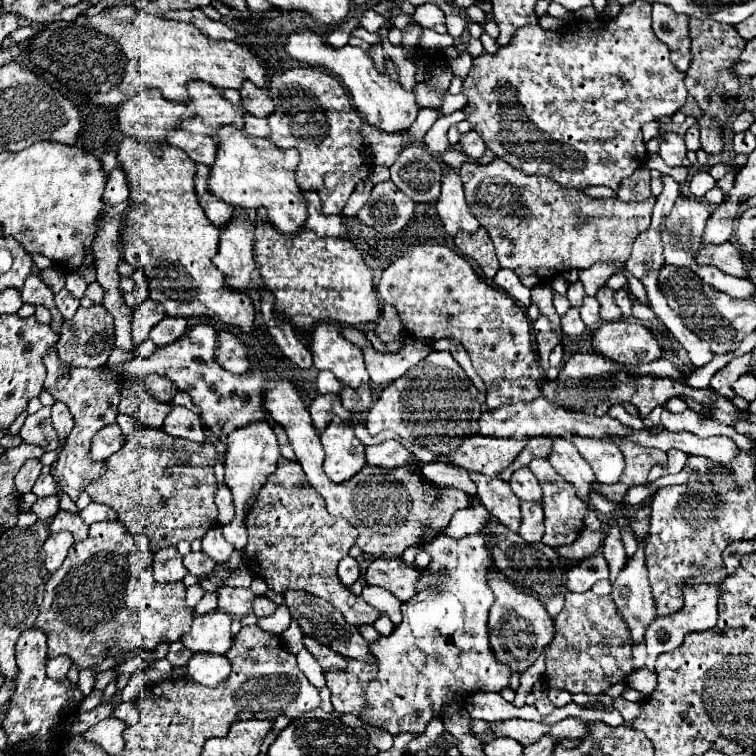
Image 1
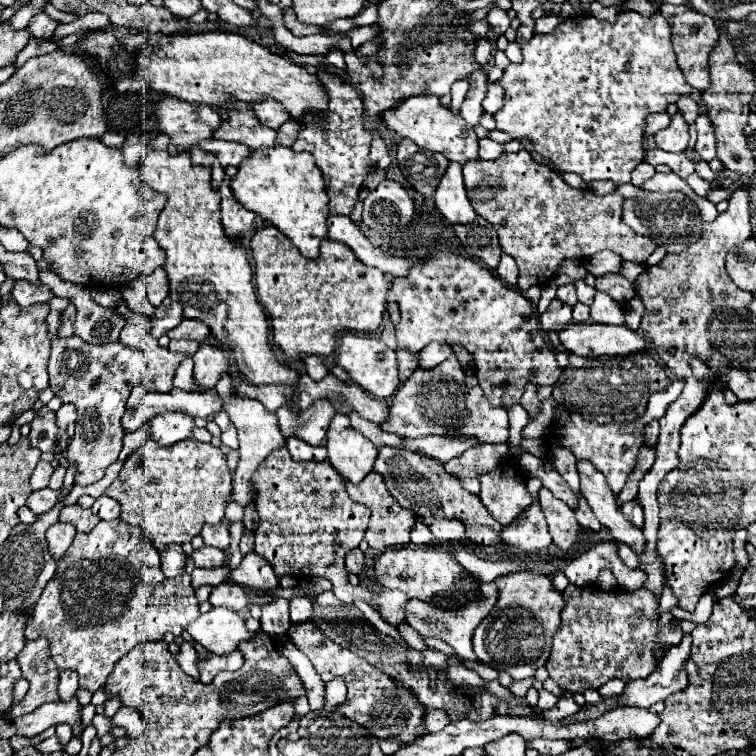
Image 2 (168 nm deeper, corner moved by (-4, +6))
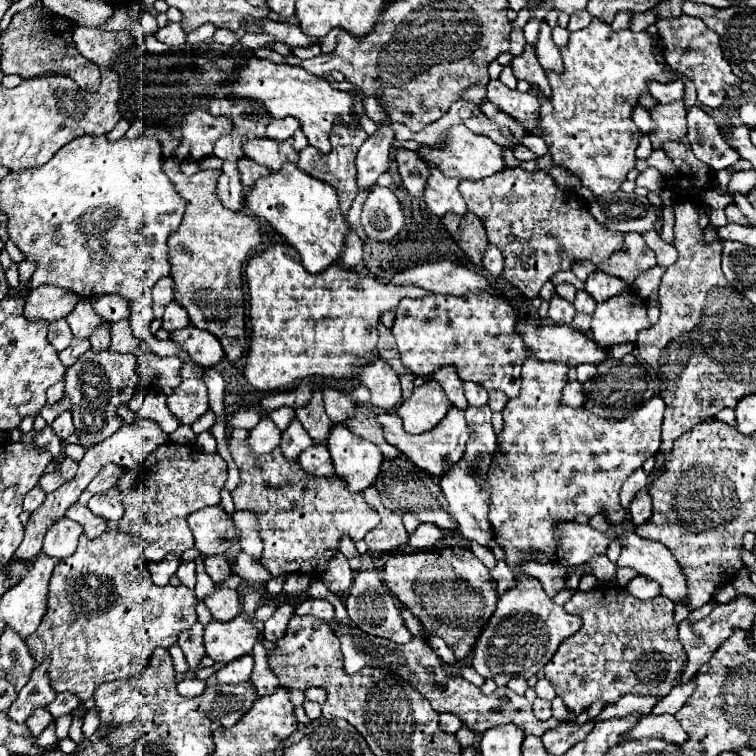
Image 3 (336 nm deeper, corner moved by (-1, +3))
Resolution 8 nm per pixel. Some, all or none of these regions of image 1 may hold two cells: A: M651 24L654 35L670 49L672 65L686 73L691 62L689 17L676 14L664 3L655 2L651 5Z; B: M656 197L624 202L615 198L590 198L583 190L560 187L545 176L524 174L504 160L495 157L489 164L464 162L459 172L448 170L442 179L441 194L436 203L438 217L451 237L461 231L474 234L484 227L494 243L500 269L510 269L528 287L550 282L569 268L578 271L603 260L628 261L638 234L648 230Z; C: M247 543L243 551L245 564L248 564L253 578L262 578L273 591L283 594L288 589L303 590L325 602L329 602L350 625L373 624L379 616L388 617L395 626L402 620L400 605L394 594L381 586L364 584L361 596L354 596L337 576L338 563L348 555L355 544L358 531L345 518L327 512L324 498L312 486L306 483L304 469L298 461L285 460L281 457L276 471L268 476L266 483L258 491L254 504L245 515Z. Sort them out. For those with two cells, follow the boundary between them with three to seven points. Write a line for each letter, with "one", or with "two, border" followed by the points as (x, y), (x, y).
A: one
B: two, border (458, 172), (462, 182), (465, 202), (480, 227)
C: two, border (361, 596), (371, 605), (381, 614)

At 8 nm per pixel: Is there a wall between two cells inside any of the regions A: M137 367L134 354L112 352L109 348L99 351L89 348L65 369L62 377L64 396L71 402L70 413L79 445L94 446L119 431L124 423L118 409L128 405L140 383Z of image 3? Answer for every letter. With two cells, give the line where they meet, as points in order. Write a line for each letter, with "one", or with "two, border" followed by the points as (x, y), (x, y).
A: one

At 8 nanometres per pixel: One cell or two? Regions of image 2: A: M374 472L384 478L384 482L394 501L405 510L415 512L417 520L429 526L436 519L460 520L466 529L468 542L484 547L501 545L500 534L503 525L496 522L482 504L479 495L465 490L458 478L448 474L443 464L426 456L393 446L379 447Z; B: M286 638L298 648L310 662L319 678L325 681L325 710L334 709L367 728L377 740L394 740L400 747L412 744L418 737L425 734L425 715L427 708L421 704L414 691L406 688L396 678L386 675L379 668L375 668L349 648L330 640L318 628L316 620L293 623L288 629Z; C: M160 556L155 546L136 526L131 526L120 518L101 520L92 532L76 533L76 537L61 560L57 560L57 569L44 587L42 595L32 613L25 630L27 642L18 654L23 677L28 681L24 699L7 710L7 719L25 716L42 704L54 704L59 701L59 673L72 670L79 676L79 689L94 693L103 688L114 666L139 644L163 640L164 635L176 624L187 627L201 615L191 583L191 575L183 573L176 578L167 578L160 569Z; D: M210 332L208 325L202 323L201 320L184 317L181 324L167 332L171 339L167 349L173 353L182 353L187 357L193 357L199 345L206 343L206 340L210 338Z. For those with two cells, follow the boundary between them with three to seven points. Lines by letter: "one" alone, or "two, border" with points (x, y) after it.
A: one
B: two, border (326, 682), (334, 676), (340, 676), (344, 680), (346, 697), (339, 705)
C: two, border (27, 641), (43, 636), (48, 641), (49, 653), (59, 672)
D: two, border (171, 340), (181, 338), (192, 339), (198, 345)

